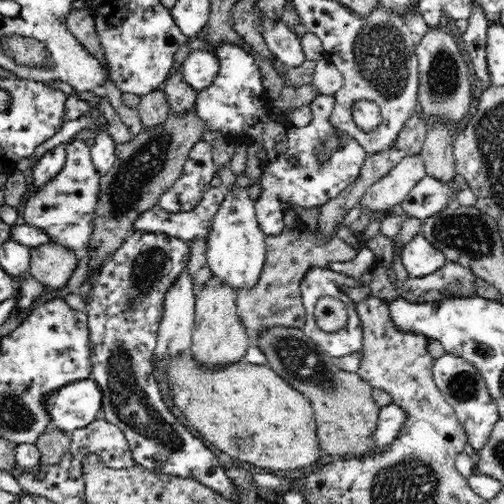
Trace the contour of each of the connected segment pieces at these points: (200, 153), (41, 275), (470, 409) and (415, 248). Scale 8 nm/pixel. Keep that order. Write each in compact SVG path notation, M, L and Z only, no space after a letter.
M200 140L190 149L178 180L164 194L160 195L156 205L172 213L185 213L192 210L202 198L203 192L211 187L210 181L213 176L215 176L215 168L212 162L212 143Z
M52 243L30 247L30 254L31 267L28 275L47 288L59 291L66 287L80 262L76 252Z
M448 353L435 360L433 379L441 390L445 401L454 408L467 435L469 451L474 455L486 444L499 419L496 400L492 399L492 395L486 387L486 381L470 362L463 360L460 356Z
M421 233L416 234L401 248L401 260L408 277L422 278L442 268L447 262L446 255L432 246Z

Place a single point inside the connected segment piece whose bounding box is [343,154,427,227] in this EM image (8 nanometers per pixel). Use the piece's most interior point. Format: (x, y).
(387, 194)

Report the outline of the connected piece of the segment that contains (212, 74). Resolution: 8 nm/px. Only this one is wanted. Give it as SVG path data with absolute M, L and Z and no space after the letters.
M193 50L182 65L182 77L197 92L209 88L218 74L218 57L212 50Z

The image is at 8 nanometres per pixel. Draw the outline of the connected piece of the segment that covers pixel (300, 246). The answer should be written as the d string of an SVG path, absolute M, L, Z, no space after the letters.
M284 227L280 234L266 237L266 258L258 282L252 288L240 288L236 291L239 318L254 342L258 341L260 332L264 332L266 328L280 326L302 329L306 323L306 314L300 281L305 277L305 272L314 267L326 269L329 262L347 263L359 252L336 235L318 239L303 227L296 229L299 230L297 234L294 229Z

